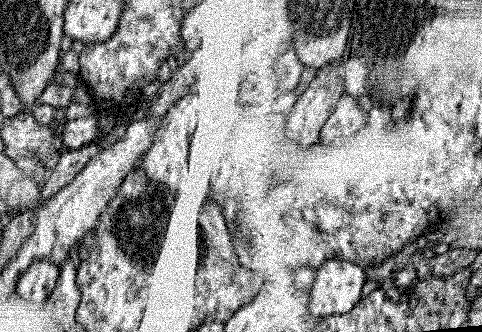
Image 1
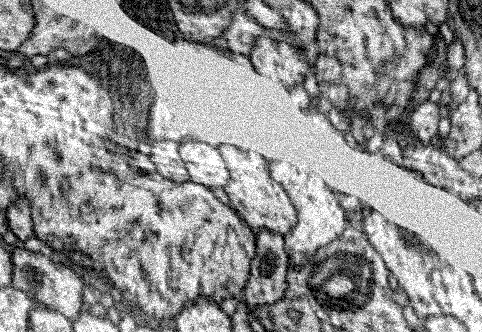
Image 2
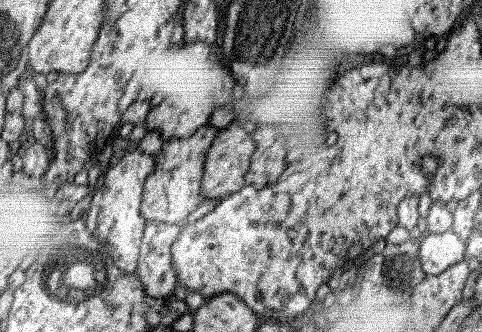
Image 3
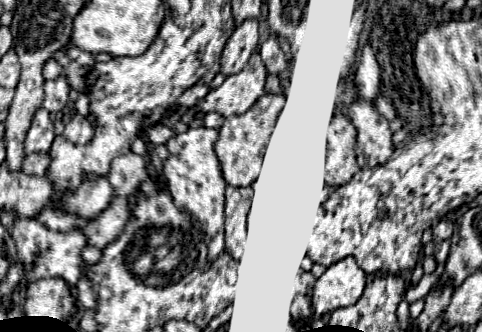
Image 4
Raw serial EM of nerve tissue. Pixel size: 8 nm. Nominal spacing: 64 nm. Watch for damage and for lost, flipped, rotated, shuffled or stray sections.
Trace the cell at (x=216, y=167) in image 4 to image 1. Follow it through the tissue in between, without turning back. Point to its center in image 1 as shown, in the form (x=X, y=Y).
(x=166, y=162)

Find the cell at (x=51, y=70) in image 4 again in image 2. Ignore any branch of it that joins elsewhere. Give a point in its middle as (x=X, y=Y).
(x=456, y=56)

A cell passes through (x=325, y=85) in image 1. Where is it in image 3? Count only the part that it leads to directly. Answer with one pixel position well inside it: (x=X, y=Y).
(x=226, y=160)

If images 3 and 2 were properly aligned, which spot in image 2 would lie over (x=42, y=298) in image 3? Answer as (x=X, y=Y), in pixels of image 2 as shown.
(x=373, y=313)

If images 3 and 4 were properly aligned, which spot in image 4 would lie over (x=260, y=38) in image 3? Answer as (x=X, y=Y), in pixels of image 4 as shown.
(x=300, y=0)

